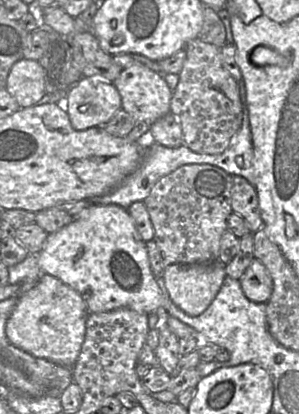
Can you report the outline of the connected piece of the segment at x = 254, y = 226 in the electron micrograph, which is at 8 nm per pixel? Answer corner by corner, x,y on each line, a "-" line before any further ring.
232,176
231,207
245,219
251,233
263,227
256,188
242,176

